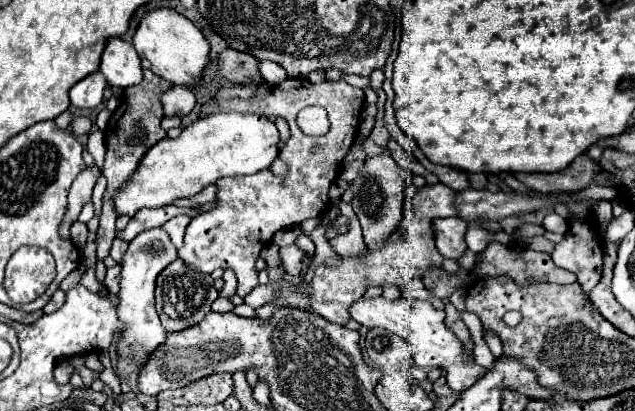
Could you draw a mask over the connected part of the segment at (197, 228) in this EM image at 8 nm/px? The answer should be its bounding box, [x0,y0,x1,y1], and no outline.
[179,79,365,297]

